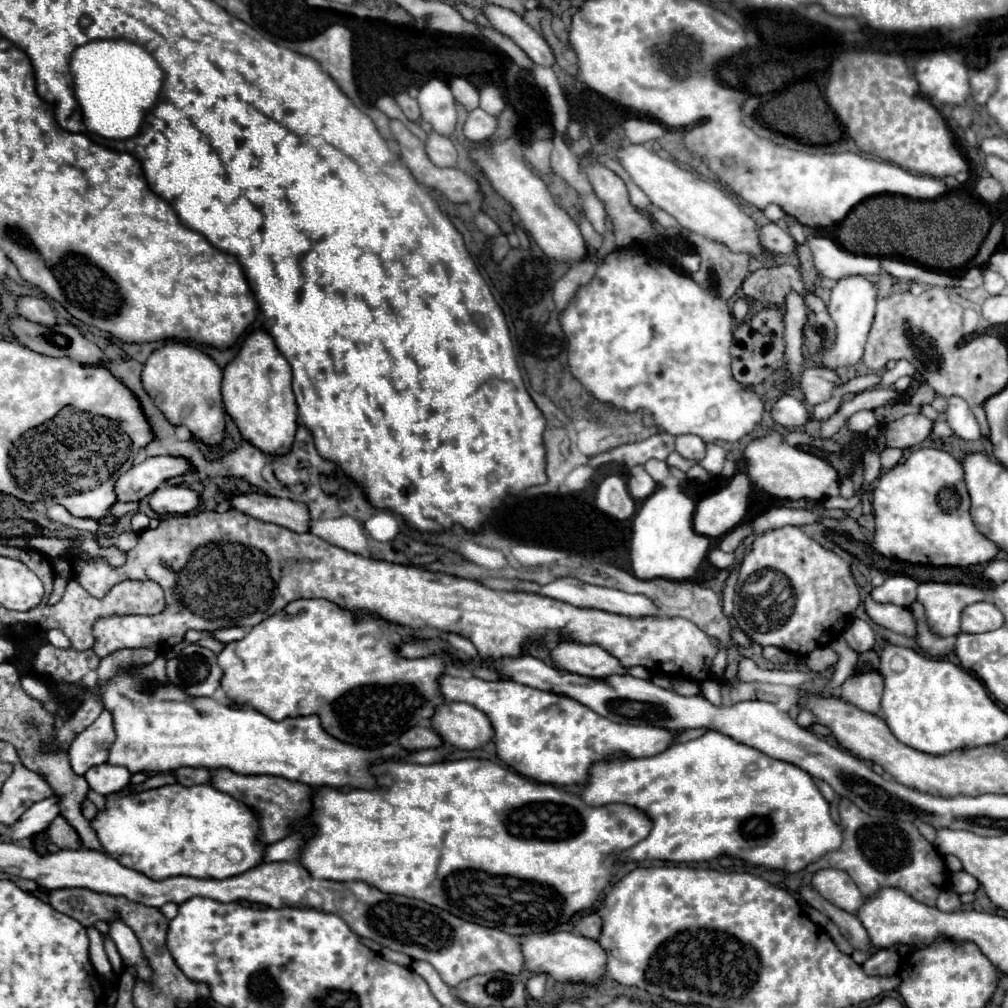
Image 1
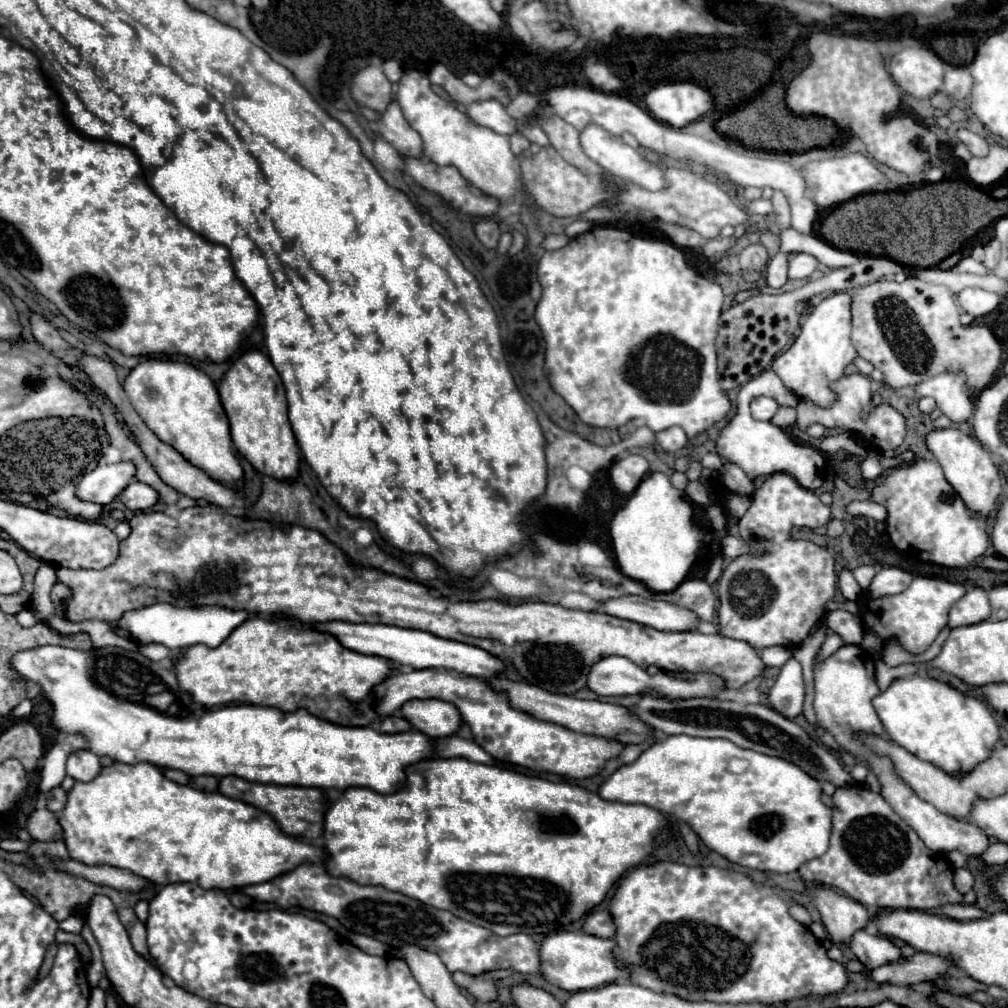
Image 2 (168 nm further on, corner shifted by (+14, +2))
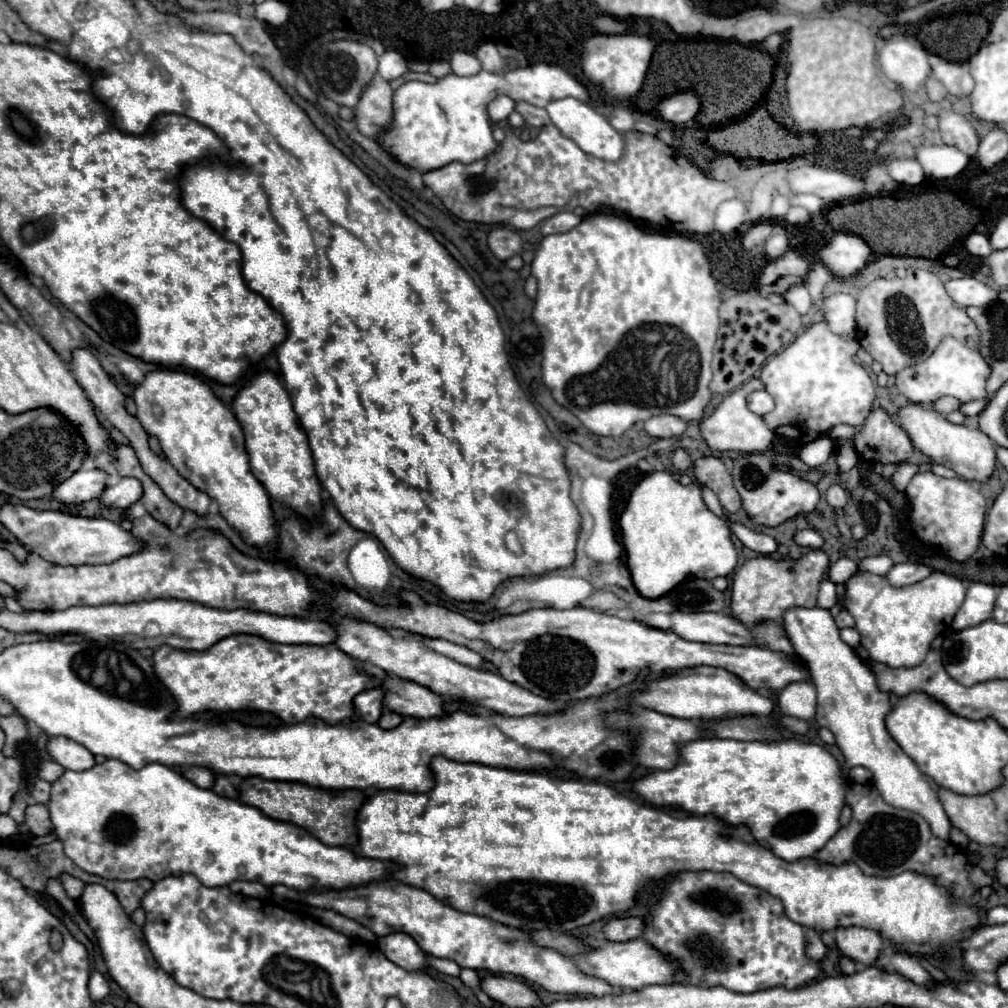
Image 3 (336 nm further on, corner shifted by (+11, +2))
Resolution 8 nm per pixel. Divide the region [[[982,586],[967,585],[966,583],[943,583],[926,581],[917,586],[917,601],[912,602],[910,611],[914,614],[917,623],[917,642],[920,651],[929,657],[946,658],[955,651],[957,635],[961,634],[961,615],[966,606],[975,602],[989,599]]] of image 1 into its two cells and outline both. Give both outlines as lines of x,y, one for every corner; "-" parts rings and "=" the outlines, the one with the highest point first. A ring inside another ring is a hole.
926,581
917,586
917,601
926,609
930,628
939,636
961,634
961,615
966,606
989,599
982,586
=
912,602
909,607
914,614
914,618
916,618
917,636
915,638
921,649
920,651
935,658
946,658
949,653
953,653
957,635
939,636
930,628
930,623
928,623
926,617
926,609
920,602

